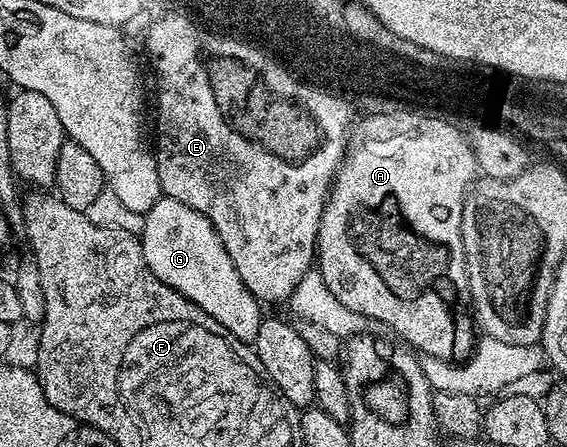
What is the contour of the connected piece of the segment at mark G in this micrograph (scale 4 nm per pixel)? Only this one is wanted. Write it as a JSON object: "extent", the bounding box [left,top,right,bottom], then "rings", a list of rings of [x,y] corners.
{"extent":[141,197,264,343],"rings":[[[168,197],[153,204],[143,218],[141,245],[145,264],[149,264],[153,276],[213,316],[239,342],[254,343],[264,311],[259,311],[259,299],[251,295],[241,276],[237,276],[237,268],[233,268],[233,260],[229,260],[229,252],[225,252],[225,244],[221,244],[221,236],[217,236],[211,221],[189,208],[189,204]]]}

